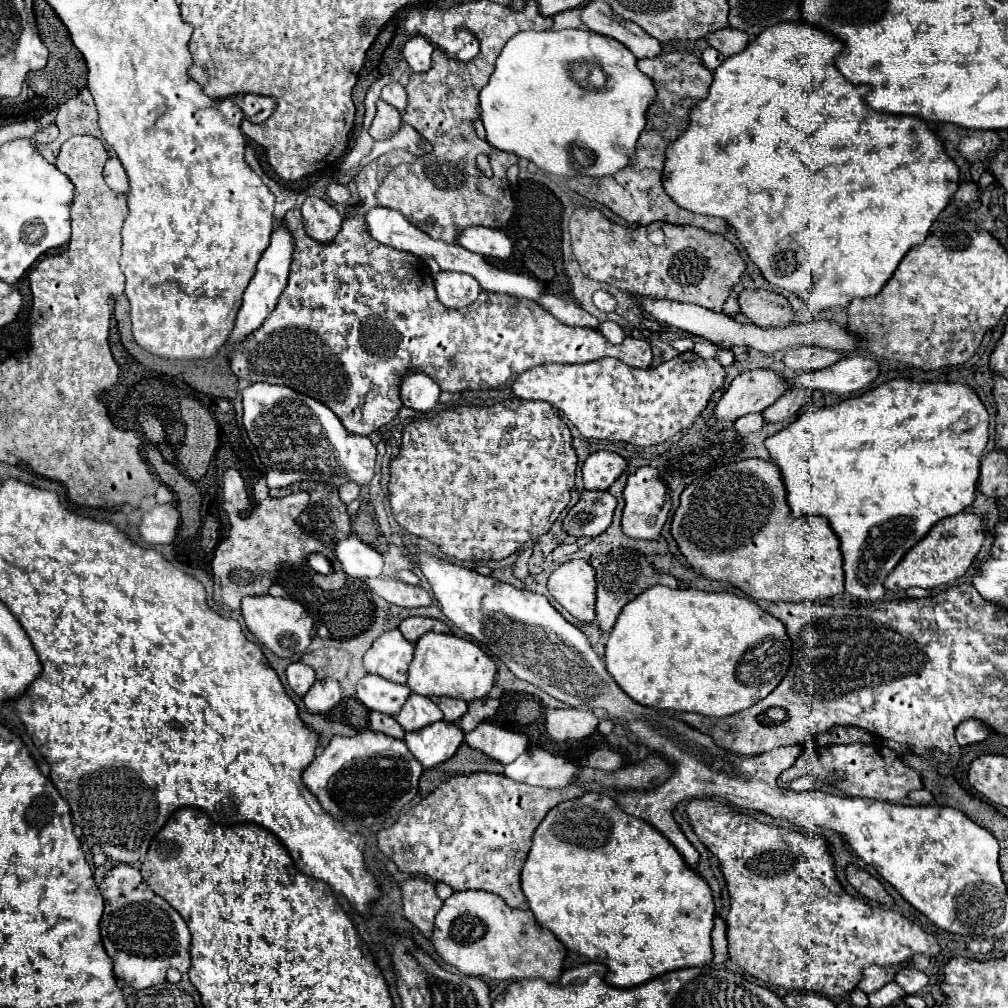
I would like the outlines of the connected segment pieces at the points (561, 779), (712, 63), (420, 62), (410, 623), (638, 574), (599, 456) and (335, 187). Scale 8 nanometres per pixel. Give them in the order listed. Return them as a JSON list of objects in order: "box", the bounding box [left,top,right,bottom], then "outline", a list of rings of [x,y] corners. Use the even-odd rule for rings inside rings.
[{"box":[504,748,578,788],"outline":[[[535,748],[510,762],[504,774],[516,782],[524,782],[530,786],[564,788],[576,782],[578,766],[543,748]]]},{"box":[702,48,724,70],"outline":[[[706,48],[706,50],[702,52],[702,62],[704,62],[710,70],[716,70],[716,68],[722,64],[722,60],[724,60],[724,56],[718,54],[718,50],[714,50],[714,48]]]},{"box":[402,36,434,72],"outline":[[[414,36],[404,44],[402,56],[414,72],[426,72],[432,66],[432,52],[434,52],[434,46],[426,38]]]},{"box":[398,616,448,644],"outline":[[[414,616],[414,618],[406,618],[400,624],[398,630],[402,632],[402,636],[408,642],[414,644],[426,632],[448,632],[448,626],[442,624],[440,620],[434,620],[434,618],[418,618],[418,616]]]},{"box":[596,548,678,632],"outline":[[[616,548],[610,554],[602,556],[600,566],[596,568],[596,582],[598,582],[598,590],[596,590],[596,614],[598,614],[598,624],[604,632],[610,632],[622,606],[628,604],[630,600],[634,600],[638,594],[642,594],[644,590],[648,590],[654,584],[664,584],[668,588],[678,588],[678,580],[670,574],[662,574],[660,570],[654,570],[654,566],[650,566],[650,560],[638,552],[632,552],[628,548]]]},{"box":[582,450,626,490],"outline":[[[598,450],[590,454],[582,466],[582,478],[586,490],[608,490],[612,482],[626,470],[626,460],[608,450]]]},{"box":[326,184,352,202],"outline":[[[330,184],[326,192],[334,202],[350,202],[352,200],[352,192],[346,186],[340,186],[340,184]]]}]

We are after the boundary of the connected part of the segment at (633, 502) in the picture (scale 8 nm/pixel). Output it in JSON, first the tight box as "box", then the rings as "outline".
{"box":[622,466,668,540],"outline":[[[642,466],[630,472],[624,488],[624,514],[622,514],[622,530],[630,538],[644,538],[644,540],[660,540],[662,538],[662,526],[668,520],[668,510],[664,508],[666,504],[666,494],[668,488],[660,480],[660,474],[652,466]]]}

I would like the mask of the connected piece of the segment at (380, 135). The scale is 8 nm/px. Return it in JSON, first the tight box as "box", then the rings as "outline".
{"box":[370,100,402,140],"outline":[[[380,100],[378,102],[378,112],[376,112],[376,118],[370,126],[370,136],[374,140],[384,140],[384,138],[390,138],[400,126],[402,126],[402,114],[398,110],[394,110],[394,106],[390,106],[388,102]]]}

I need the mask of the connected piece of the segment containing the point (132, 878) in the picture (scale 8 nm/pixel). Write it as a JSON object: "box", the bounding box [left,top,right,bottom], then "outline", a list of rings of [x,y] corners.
{"box":[100,864,190,990],"outline":[[[118,864],[112,870],[106,872],[100,892],[104,896],[104,902],[112,910],[104,910],[102,922],[100,922],[100,932],[102,932],[102,942],[108,952],[108,956],[114,962],[114,974],[118,980],[122,980],[126,986],[132,986],[136,990],[150,988],[156,984],[166,982],[166,970],[176,968],[180,974],[186,974],[190,968],[190,932],[184,922],[184,918],[160,896],[156,896],[150,886],[144,882],[140,876],[140,870],[128,864]]]}

